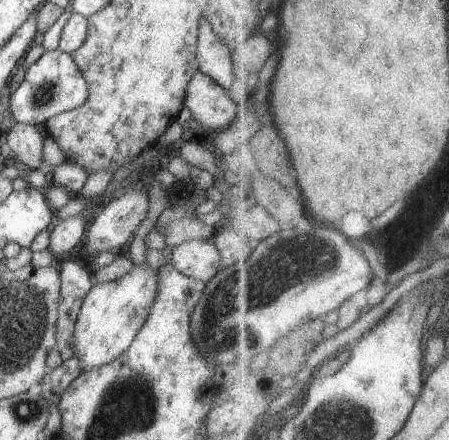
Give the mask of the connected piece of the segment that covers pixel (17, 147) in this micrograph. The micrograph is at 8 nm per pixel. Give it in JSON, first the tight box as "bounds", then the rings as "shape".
{"bounds":[6,123,45,169],"shape":[[[16,123],[6,136],[11,157],[23,168],[45,169],[43,142],[45,137],[37,126]]]}

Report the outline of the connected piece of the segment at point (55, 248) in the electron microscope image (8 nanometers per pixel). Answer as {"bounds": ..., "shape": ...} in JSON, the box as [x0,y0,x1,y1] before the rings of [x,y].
{"bounds":[48,214,86,262],"shape":[[[81,214],[60,220],[57,226],[50,232],[48,250],[55,256],[56,262],[70,255],[70,250],[76,248],[84,239],[86,223]]]}

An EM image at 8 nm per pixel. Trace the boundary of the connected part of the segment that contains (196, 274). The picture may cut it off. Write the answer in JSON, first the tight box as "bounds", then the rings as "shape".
{"bounds":[171,240,221,283],"shape":[[[191,240],[173,248],[171,263],[187,277],[207,283],[221,268],[220,251],[211,241]]]}

